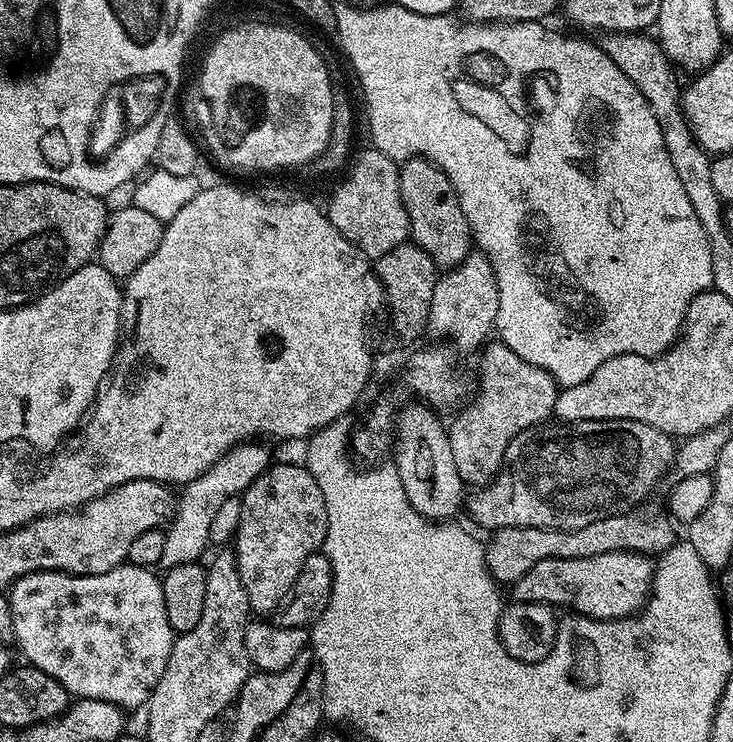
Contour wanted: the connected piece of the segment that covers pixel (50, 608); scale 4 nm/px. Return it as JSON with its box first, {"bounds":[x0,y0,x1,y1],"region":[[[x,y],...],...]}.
{"bounds":[7,562,174,710],"region":[[[127,562],[118,565],[114,570],[106,574],[94,574],[93,576],[76,576],[72,572],[35,572],[26,574],[14,581],[10,591],[7,593],[8,604],[12,608],[12,634],[15,643],[20,643],[24,656],[31,667],[50,674],[73,697],[82,700],[105,700],[111,704],[117,704],[119,708],[131,710],[131,708],[143,709],[148,703],[149,696],[158,686],[162,674],[166,670],[166,662],[170,658],[170,650],[174,633],[170,626],[170,618],[166,618],[166,598],[164,597],[164,586],[159,575],[151,568],[139,568],[137,564]]]}

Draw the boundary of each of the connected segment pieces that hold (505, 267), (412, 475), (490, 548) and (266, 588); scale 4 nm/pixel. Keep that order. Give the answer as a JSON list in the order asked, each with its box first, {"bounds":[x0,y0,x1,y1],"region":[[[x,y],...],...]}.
[{"bounds":[334,2,712,388],"region":[[[388,2],[388,4],[380,4],[380,5],[378,5],[378,6],[377,6],[377,8],[355,8],[355,6],[354,6],[354,5],[352,5],[352,4],[344,4],[344,5],[342,5],[342,4],[340,4],[340,5],[339,5],[339,7],[337,7],[337,9],[336,9],[336,12],[337,12],[337,28],[336,28],[336,30],[335,30],[335,31],[334,31],[334,32],[335,32],[335,35],[336,35],[336,36],[337,36],[337,37],[338,37],[338,36],[340,36],[340,44],[341,44],[341,46],[342,46],[342,47],[344,47],[344,52],[345,52],[345,54],[346,54],[346,55],[348,55],[348,60],[349,60],[349,62],[350,62],[350,63],[352,63],[352,68],[353,68],[353,70],[354,70],[354,71],[356,71],[356,76],[357,76],[357,78],[358,78],[358,79],[360,79],[360,88],[361,88],[361,90],[362,90],[362,91],[364,91],[364,104],[365,104],[365,106],[366,106],[366,107],[368,107],[368,128],[369,128],[369,130],[370,130],[370,131],[372,131],[372,141],[371,141],[371,143],[372,143],[372,144],[373,144],[373,145],[374,145],[374,146],[375,146],[375,148],[377,148],[377,149],[378,149],[378,150],[379,150],[379,152],[381,152],[381,153],[382,153],[382,154],[386,154],[386,155],[387,155],[387,156],[388,156],[388,157],[390,157],[390,158],[391,158],[391,159],[392,159],[392,160],[395,160],[395,161],[397,161],[397,162],[403,162],[403,161],[406,161],[406,160],[411,160],[411,159],[413,159],[413,158],[423,158],[423,159],[425,159],[425,160],[429,160],[429,162],[431,162],[431,164],[437,164],[437,165],[438,165],[438,167],[439,167],[439,168],[440,168],[440,169],[441,169],[441,170],[443,170],[443,172],[445,172],[445,174],[447,174],[447,175],[448,175],[448,177],[449,177],[449,178],[450,178],[450,182],[451,182],[451,183],[452,183],[452,185],[453,185],[453,186],[454,186],[454,190],[455,190],[455,191],[456,191],[456,197],[457,197],[457,198],[458,198],[458,202],[459,202],[459,203],[460,203],[460,205],[461,205],[461,206],[462,206],[462,214],[466,214],[466,222],[467,222],[467,223],[468,223],[468,225],[469,225],[469,226],[470,226],[470,230],[471,230],[471,231],[472,231],[472,239],[473,239],[473,241],[474,241],[474,244],[475,244],[475,247],[476,247],[476,248],[477,248],[477,249],[479,249],[479,251],[481,251],[481,252],[483,252],[483,253],[484,253],[484,257],[486,257],[486,259],[487,259],[487,260],[488,260],[488,261],[489,261],[489,262],[490,262],[490,266],[494,266],[494,278],[495,278],[495,279],[496,279],[496,281],[497,281],[497,282],[498,282],[498,314],[497,314],[497,315],[496,315],[496,323],[495,323],[495,325],[494,325],[494,332],[495,332],[495,335],[496,335],[496,336],[497,336],[497,337],[498,337],[498,340],[499,340],[499,343],[502,343],[502,344],[505,344],[505,345],[506,345],[506,346],[510,346],[510,350],[514,350],[514,354],[518,354],[518,358],[522,358],[522,359],[523,359],[523,360],[525,360],[525,361],[526,361],[526,363],[528,363],[528,364],[533,364],[533,365],[534,365],[534,366],[538,366],[538,367],[539,367],[539,368],[541,368],[541,369],[542,369],[542,370],[546,370],[546,371],[547,371],[547,372],[549,372],[549,374],[550,374],[550,375],[551,375],[551,376],[552,376],[552,377],[554,377],[554,378],[555,378],[555,379],[556,379],[556,382],[557,382],[557,385],[559,385],[559,387],[560,387],[560,388],[569,388],[569,387],[570,387],[570,386],[578,386],[578,382],[586,382],[586,378],[590,378],[590,374],[594,374],[594,370],[598,370],[598,366],[602,366],[602,362],[606,362],[606,361],[607,361],[607,360],[609,360],[609,359],[610,359],[610,358],[614,358],[614,357],[615,357],[615,356],[621,356],[621,355],[622,355],[622,354],[638,354],[638,355],[639,355],[639,356],[659,356],[659,355],[660,355],[660,353],[661,353],[661,352],[665,352],[665,350],[667,350],[667,349],[668,349],[668,348],[670,348],[670,347],[672,347],[672,344],[673,344],[673,343],[674,343],[674,341],[676,341],[676,337],[677,337],[677,336],[679,336],[679,334],[680,334],[680,328],[681,328],[681,326],[682,326],[682,325],[684,325],[684,315],[685,315],[685,314],[686,314],[686,310],[687,310],[687,309],[688,309],[688,307],[689,307],[689,306],[690,306],[690,302],[691,302],[691,301],[692,301],[692,300],[693,300],[693,298],[695,298],[695,296],[697,296],[697,295],[698,295],[698,294],[702,294],[702,293],[703,293],[703,292],[707,292],[707,291],[709,291],[709,289],[711,289],[711,288],[712,288],[712,271],[711,271],[711,270],[710,270],[710,242],[709,242],[709,241],[708,241],[708,239],[707,239],[707,238],[706,238],[706,230],[702,230],[702,222],[698,222],[698,218],[697,218],[697,217],[696,217],[696,215],[695,215],[695,214],[694,214],[694,206],[690,206],[690,198],[686,198],[686,190],[682,190],[682,182],[681,182],[681,181],[680,181],[680,180],[679,180],[679,179],[678,179],[678,173],[677,173],[677,172],[675,172],[675,171],[674,171],[674,165],[672,165],[672,163],[671,163],[671,162],[670,162],[670,158],[669,158],[669,157],[668,157],[668,151],[667,151],[667,150],[666,150],[666,146],[665,146],[665,145],[664,145],[664,139],[663,139],[663,138],[662,138],[662,129],[660,129],[660,123],[659,123],[659,122],[658,122],[658,118],[657,118],[657,117],[656,117],[656,116],[655,116],[655,114],[653,114],[653,112],[652,112],[652,108],[651,108],[651,107],[650,107],[650,105],[648,105],[648,100],[647,100],[647,98],[645,98],[645,96],[644,96],[644,95],[643,95],[643,94],[642,94],[642,93],[640,93],[640,91],[639,91],[639,90],[638,90],[638,86],[634,86],[634,85],[633,85],[633,84],[632,84],[632,83],[631,83],[631,82],[630,82],[630,78],[626,78],[626,74],[622,74],[622,70],[618,70],[618,66],[614,66],[614,62],[613,62],[613,61],[612,61],[612,60],[611,60],[611,59],[610,59],[610,58],[609,58],[609,57],[608,57],[608,56],[607,56],[607,54],[606,54],[606,53],[604,53],[604,49],[603,49],[603,48],[601,48],[601,47],[600,47],[600,45],[599,45],[599,43],[596,43],[596,42],[593,42],[593,41],[592,41],[592,44],[591,44],[591,42],[590,42],[590,41],[588,41],[588,40],[575,40],[575,38],[574,38],[574,37],[572,37],[572,36],[559,36],[559,34],[558,34],[558,33],[556,33],[556,32],[551,32],[551,30],[550,30],[550,29],[548,29],[548,28],[543,28],[543,27],[544,27],[544,26],[545,26],[545,25],[544,25],[544,24],[543,24],[543,23],[540,23],[540,22],[533,22],[533,21],[530,21],[530,20],[521,20],[521,21],[519,21],[519,22],[463,22],[463,23],[464,23],[464,24],[459,24],[459,22],[458,22],[458,21],[456,21],[456,20],[455,20],[455,18],[454,18],[454,17],[455,17],[455,15],[452,15],[452,14],[445,14],[445,15],[442,15],[442,16],[423,16],[423,15],[422,15],[422,14],[418,14],[418,13],[417,13],[417,12],[415,12],[415,11],[414,11],[414,10],[406,10],[406,9],[405,9],[405,8],[403,8],[403,7],[402,7],[402,6],[398,6],[398,5],[397,5],[397,4],[396,4],[396,3],[395,3],[395,2]]]},{"bounds":[394,402,466,522],"region":[[[412,402],[404,409],[399,409],[394,420],[394,463],[398,470],[398,478],[402,478],[402,486],[410,504],[418,514],[427,520],[448,522],[456,511],[461,511],[466,500],[466,485],[458,474],[458,466],[454,466],[454,454],[450,450],[450,438],[445,421],[440,421],[435,411],[427,403]]]},{"bounds":[484,506,677,586],"region":[[[637,506],[618,516],[607,516],[598,522],[590,522],[590,526],[582,526],[578,530],[554,530],[553,528],[497,528],[491,533],[492,541],[487,541],[484,557],[486,566],[493,580],[501,585],[510,586],[522,579],[530,570],[530,566],[538,566],[546,558],[594,558],[607,552],[643,552],[645,554],[663,554],[677,543],[677,525],[670,519],[667,511],[649,506]]]},{"bounds":[234,463,326,614],"region":[[[273,463],[239,497],[240,521],[234,537],[236,568],[246,586],[248,607],[256,614],[275,613],[288,599],[306,558],[321,551],[326,538],[326,502],[322,502],[322,490],[303,463]]]}]

